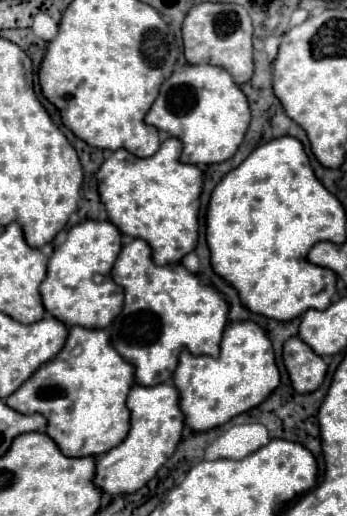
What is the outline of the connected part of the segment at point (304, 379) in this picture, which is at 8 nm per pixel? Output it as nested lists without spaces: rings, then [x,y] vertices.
[[[291,337],[283,345],[283,363],[291,385],[297,393],[311,393],[319,389],[327,373],[325,361],[311,351],[299,337]]]

